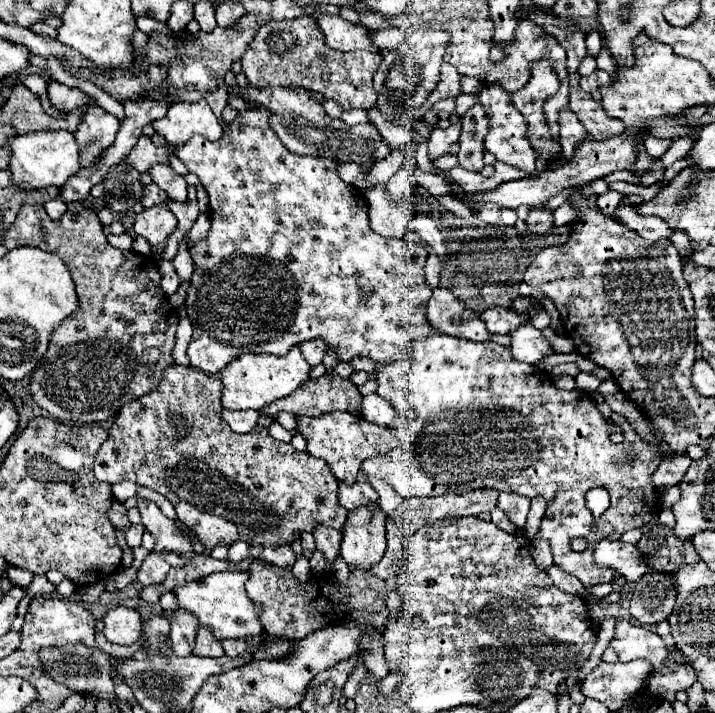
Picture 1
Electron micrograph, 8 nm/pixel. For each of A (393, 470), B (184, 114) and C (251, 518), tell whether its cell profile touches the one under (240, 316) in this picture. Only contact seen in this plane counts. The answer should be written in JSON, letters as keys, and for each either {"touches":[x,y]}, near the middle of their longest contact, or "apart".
{"A":{"touches":[400,359]},"B":{"touches":[199,135]},"C":{"touches":[203,371]}}

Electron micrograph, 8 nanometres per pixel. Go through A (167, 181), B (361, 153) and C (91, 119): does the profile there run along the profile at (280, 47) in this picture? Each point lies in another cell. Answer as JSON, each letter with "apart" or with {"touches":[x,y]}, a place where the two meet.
{"A":"apart","B":{"touches":[279,85]},"C":"apart"}

